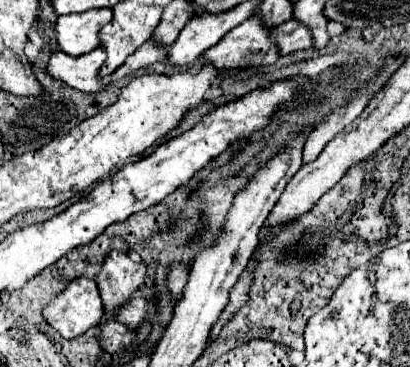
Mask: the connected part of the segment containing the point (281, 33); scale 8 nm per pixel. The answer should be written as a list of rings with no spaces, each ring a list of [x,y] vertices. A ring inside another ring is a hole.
[[[289,19],[281,25],[277,25],[277,31],[273,33],[281,55],[285,53],[293,53],[297,49],[309,49],[313,35],[309,31],[309,27],[305,27],[303,23],[297,23],[297,19]]]

